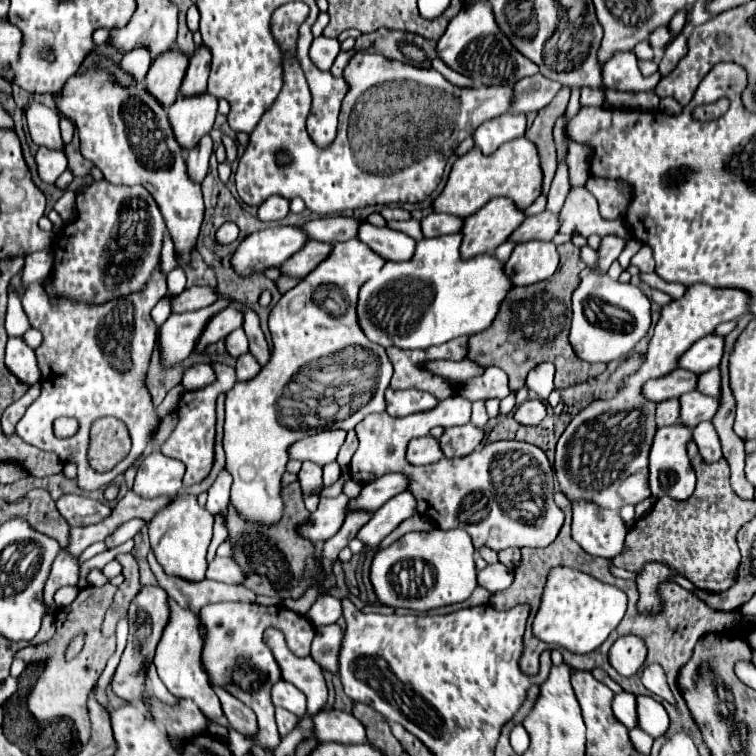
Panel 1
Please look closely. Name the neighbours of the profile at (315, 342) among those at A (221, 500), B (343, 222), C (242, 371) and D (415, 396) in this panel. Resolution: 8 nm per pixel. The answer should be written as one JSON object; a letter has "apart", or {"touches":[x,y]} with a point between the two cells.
{"A":{"touches":[231,483]},"B":{"touches":[345,240]},"C":{"touches":[251,378]},"D":{"touches":[384,399]}}

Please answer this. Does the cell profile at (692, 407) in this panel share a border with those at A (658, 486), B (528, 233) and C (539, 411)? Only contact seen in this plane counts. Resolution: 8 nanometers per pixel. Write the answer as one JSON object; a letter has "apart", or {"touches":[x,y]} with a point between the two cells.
{"A":{"touches":[685,424]},"B":"apart","C":"apart"}

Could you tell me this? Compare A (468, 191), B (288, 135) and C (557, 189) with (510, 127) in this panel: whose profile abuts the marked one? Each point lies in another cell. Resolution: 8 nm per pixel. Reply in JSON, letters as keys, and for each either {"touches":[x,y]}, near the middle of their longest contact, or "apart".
{"A":{"touches":[498,148]},"B":{"touches":[489,119]},"C":"apart"}

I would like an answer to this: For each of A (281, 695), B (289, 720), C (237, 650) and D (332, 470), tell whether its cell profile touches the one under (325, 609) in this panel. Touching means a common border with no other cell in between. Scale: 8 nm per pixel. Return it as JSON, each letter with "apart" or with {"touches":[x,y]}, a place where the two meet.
{"A":"apart","B":"apart","C":{"touches":[309,621]},"D":"apart"}

